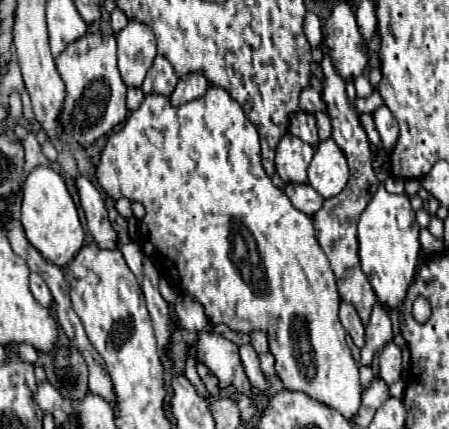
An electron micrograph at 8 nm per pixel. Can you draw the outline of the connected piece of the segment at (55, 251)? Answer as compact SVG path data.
M48 166L34 168L22 186L22 214L20 222L26 230L28 240L32 246L52 264L66 266L74 254L84 244L84 228L78 218L78 210L74 206L72 196L66 190L66 184L58 172L54 172Z

